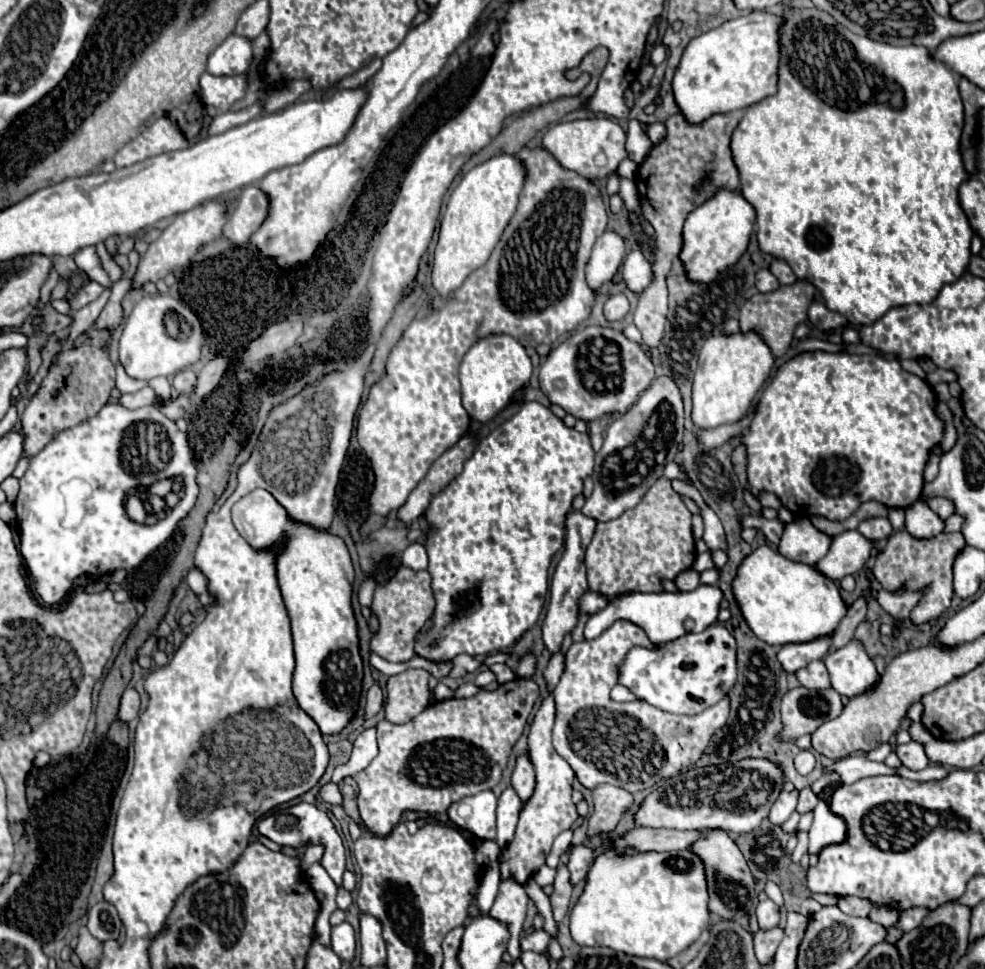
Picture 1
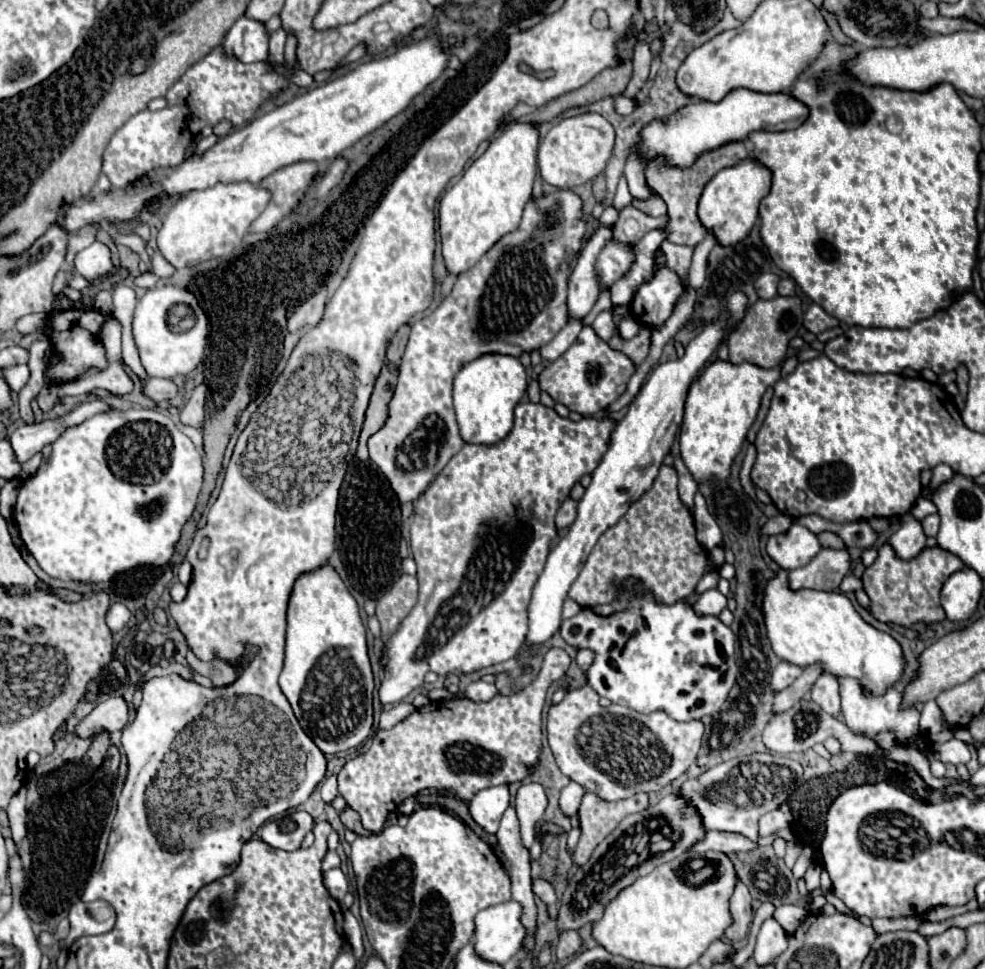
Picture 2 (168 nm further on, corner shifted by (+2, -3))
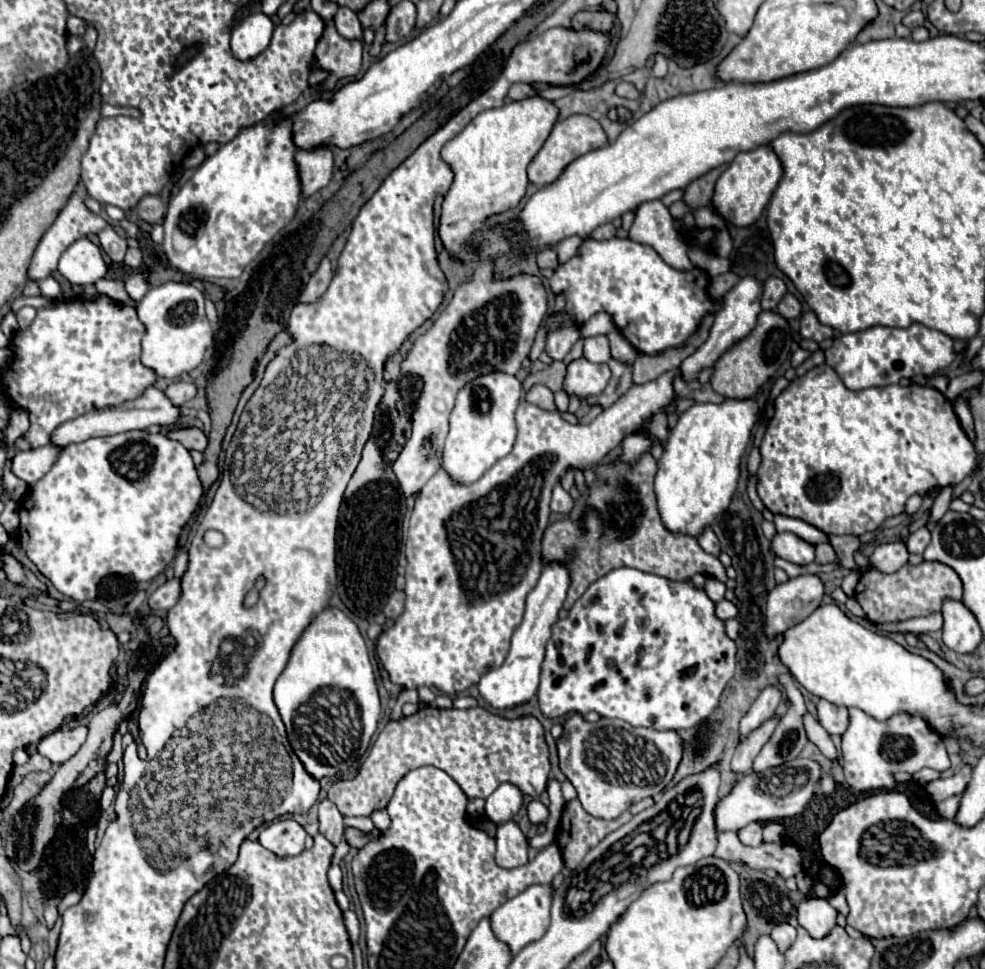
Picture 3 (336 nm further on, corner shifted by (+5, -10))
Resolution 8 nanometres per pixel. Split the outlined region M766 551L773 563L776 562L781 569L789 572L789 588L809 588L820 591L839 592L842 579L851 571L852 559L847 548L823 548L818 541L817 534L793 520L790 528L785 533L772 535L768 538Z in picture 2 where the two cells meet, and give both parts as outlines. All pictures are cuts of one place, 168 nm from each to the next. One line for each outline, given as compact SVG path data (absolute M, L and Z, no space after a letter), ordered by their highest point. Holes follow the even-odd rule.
M793 520L785 533L769 536L767 542L768 556L786 572L804 567L823 549L817 534L797 520Z
M823 548L810 563L789 572L789 588L839 592L839 585L852 565L847 548Z

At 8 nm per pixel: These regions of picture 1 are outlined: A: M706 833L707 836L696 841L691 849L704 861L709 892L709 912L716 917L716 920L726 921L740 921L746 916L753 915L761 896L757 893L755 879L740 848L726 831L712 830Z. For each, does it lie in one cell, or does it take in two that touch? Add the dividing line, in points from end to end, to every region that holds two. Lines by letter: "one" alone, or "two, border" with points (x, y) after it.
A: one

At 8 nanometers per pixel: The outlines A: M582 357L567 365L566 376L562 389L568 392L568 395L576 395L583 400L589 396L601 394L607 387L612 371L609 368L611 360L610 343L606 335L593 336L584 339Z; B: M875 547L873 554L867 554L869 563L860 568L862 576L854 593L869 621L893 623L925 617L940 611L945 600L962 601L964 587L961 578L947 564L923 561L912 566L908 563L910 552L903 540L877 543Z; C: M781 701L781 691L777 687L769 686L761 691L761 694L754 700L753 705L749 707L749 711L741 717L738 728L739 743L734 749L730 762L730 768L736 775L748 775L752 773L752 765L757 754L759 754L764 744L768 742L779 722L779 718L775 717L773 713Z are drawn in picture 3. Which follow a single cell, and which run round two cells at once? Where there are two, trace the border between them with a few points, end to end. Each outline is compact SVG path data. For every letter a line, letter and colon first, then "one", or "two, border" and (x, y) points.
A: two, border (582, 357), (595, 363), (607, 363)
B: two, border (907, 563), (893, 573), (883, 573), (871, 568), (862, 573)
C: two, border (774, 716), (769, 717), (744, 740), (739, 742)

